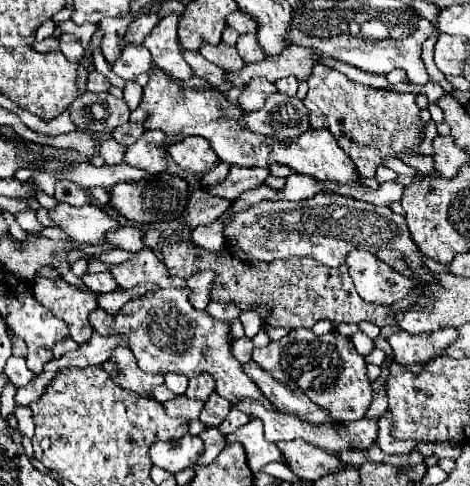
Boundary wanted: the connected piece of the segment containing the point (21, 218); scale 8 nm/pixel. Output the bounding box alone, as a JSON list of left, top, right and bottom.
[16,211,44,231]

